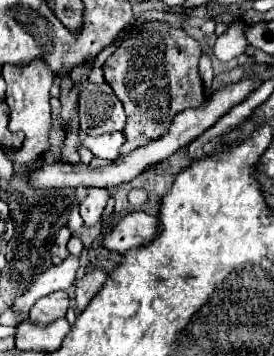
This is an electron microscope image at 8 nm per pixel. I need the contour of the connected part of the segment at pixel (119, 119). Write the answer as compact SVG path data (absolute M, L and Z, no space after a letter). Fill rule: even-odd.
M85 82L79 98L79 126L89 136L101 136L105 132L123 130L127 114L111 86Z

